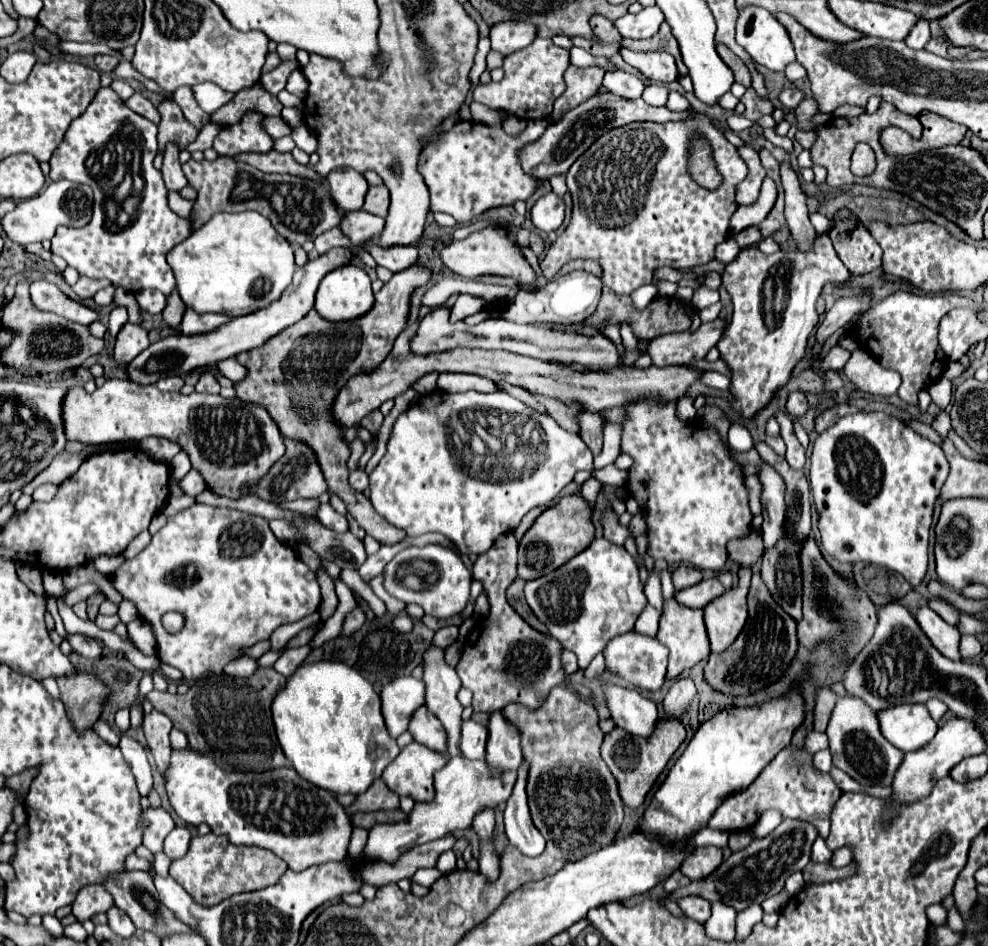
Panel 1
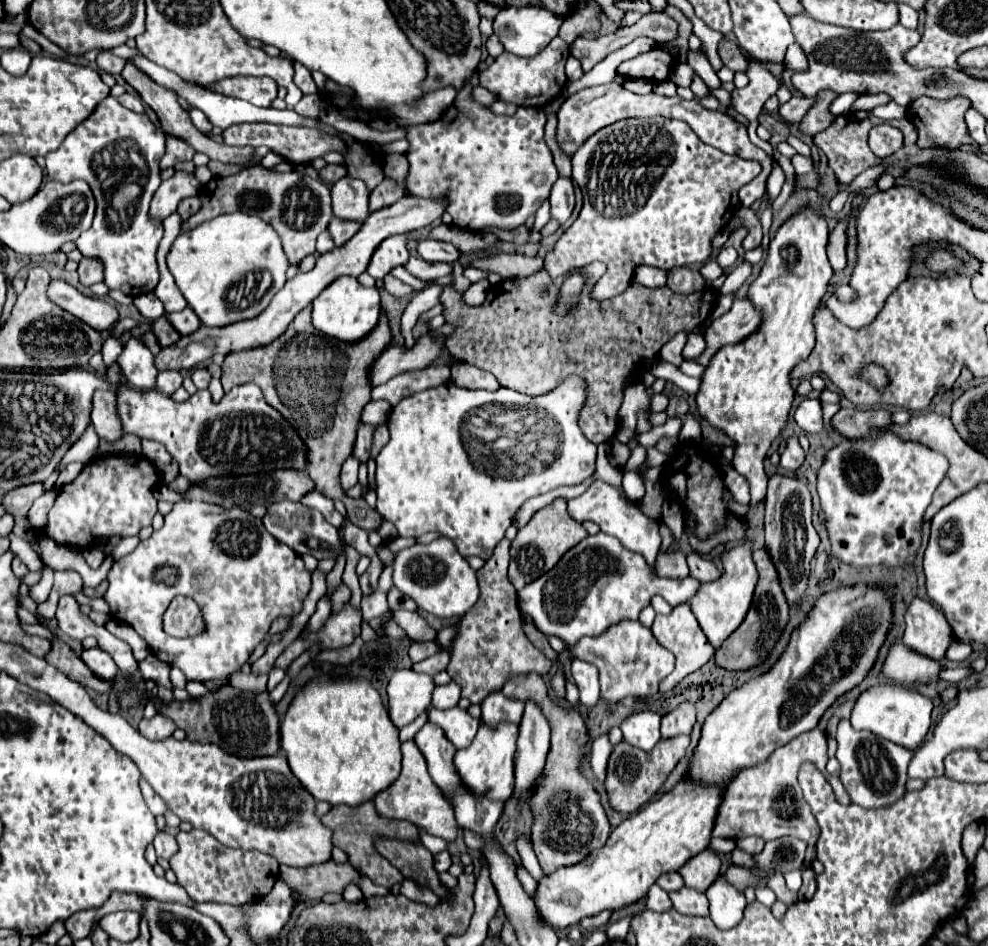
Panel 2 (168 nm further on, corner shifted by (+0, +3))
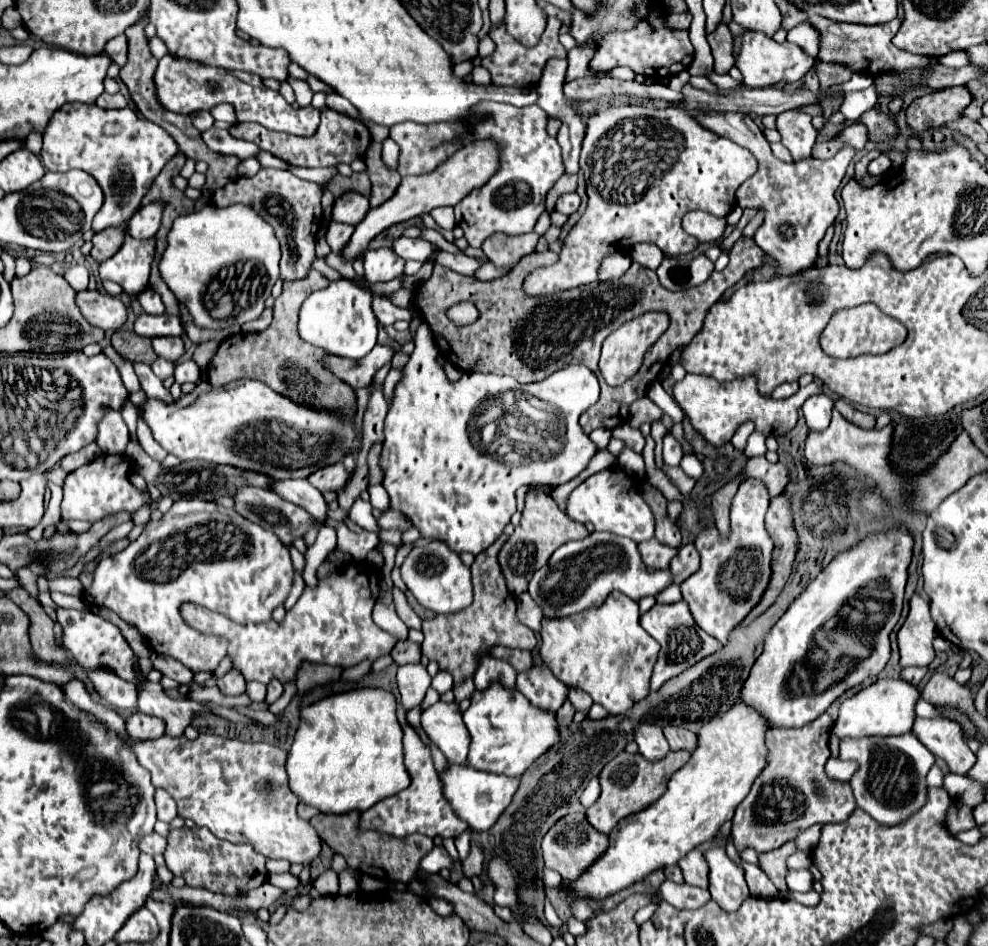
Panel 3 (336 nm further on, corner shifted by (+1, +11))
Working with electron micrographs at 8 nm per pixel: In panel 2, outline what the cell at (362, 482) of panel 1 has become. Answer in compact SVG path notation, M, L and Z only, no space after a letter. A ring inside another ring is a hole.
M349 457L343 463L343 469L341 469L341 487L345 491L357 485L357 467L359 467L359 461L355 457Z

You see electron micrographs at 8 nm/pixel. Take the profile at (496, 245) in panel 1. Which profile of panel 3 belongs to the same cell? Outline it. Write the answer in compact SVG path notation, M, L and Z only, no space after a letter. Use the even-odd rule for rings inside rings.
M398 237L392 243L392 251L402 257L404 261L420 261L424 263L428 259L428 255L434 251L436 247L424 239L408 239L408 237Z

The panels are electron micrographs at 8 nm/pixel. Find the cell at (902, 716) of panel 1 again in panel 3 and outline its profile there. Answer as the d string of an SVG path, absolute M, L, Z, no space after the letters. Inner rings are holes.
M878 679L870 687L858 691L850 699L844 699L840 705L840 715L834 723L832 733L838 739L860 739L860 737L890 737L904 735L912 731L916 719L914 705L920 699L920 693L914 685L902 679Z

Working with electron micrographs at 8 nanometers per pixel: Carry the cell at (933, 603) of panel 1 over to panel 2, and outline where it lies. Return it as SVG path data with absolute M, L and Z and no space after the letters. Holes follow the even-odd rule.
M873 427L865 437L845 439L831 447L817 473L817 493L825 515L825 527L831 541L831 553L847 565L869 567L907 567L915 563L915 555L921 547L923 513L931 503L931 495L945 479L949 461L941 453L917 441L903 441L897 433Z

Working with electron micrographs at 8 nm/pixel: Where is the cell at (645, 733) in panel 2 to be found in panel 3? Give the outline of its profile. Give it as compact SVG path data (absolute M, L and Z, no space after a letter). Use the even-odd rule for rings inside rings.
M638 725L636 743L638 743L640 755L648 761L660 761L670 751L668 741L662 729L658 729L658 725Z

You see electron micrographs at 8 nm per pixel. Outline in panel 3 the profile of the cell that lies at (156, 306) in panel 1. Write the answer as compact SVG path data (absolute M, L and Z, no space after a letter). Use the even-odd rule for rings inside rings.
M146 289L142 295L140 295L140 305L146 313L150 315L162 315L164 313L164 303L160 299L160 295L152 289Z

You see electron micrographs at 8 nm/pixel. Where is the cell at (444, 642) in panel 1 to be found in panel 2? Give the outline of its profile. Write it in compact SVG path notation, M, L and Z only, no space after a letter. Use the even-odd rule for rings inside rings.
M437 639L435 641L419 641L419 643L411 645L409 657L411 657L413 663L417 663L417 661L423 661L423 659L439 653L439 651L441 651L441 645L439 645Z

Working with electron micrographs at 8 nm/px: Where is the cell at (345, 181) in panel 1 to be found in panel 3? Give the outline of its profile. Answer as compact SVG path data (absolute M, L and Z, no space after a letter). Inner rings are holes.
M344 193L334 203L332 219L338 223L346 223L346 225L358 225L366 217L368 209L370 209L370 203L364 195Z

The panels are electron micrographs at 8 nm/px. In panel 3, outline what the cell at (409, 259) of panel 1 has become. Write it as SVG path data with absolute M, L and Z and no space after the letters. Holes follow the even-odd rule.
M446 251L438 253L438 257L436 257L434 263L446 265L446 267L450 267L450 269L462 273L462 275L474 275L474 271L484 265L482 259L468 257L468 255L464 255L464 253L446 253Z

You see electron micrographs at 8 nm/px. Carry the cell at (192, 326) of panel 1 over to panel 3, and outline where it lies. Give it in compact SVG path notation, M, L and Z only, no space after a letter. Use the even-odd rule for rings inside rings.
M142 313L136 317L134 321L134 331L140 335L140 337L148 337L148 339L154 339L154 337L176 337L182 333L182 325L180 325L180 319L174 317L174 315L148 315L148 313Z

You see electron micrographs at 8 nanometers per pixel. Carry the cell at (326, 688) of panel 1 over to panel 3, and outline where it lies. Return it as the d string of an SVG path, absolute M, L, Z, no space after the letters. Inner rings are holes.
M354 689L330 695L300 711L300 727L294 735L286 763L290 789L306 803L322 813L344 815L350 811L366 811L410 785L410 775L402 755L402 727L396 719L396 699L384 689Z

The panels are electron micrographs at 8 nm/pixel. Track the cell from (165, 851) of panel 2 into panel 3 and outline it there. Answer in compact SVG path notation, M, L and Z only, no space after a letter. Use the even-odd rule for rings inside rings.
M150 833L150 835L144 835L138 843L140 851L142 853L148 853L148 855L158 855L158 853L164 853L166 849L166 839L158 833Z

